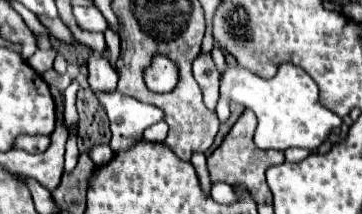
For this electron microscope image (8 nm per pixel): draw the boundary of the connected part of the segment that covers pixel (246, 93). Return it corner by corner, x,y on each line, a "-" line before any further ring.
228,55
226,71
220,79
220,98
216,106
216,113
220,123
224,123
230,116
230,103
236,101
244,107
250,107
258,117
258,127
254,133
256,147
262,149
288,149
288,147
306,147
316,149
328,137
334,127
342,125
342,119
326,109
318,99
318,87
314,79
302,67
282,63
278,67
276,77
262,79
242,67
234,57

